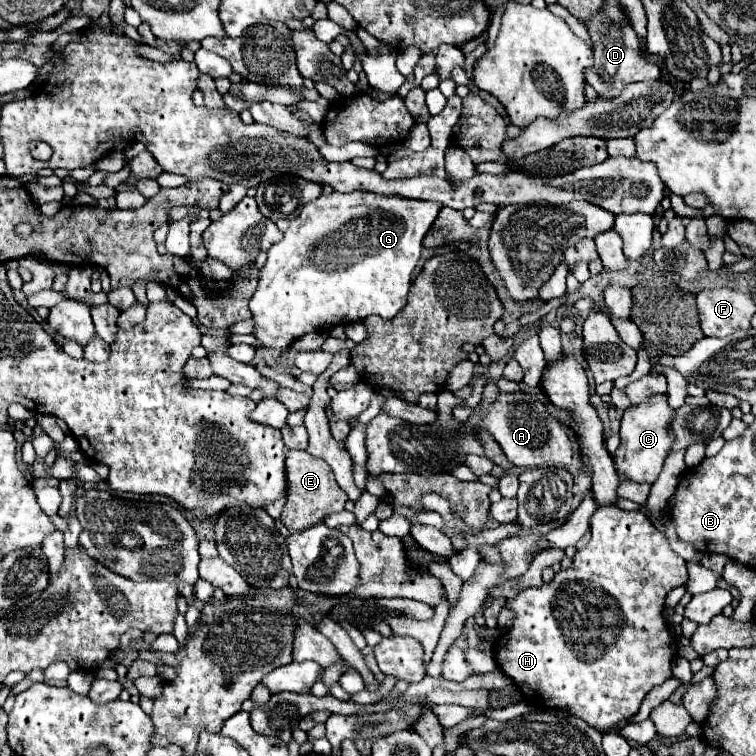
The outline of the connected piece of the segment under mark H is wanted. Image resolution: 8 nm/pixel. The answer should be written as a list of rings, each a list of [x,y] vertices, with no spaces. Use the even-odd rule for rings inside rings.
[[[599,507],[595,511],[595,515],[591,517],[591,533],[593,533],[591,541],[587,543],[587,547],[583,547],[575,553],[573,565],[569,569],[561,569],[559,573],[555,573],[555,579],[551,583],[543,583],[541,587],[527,587],[527,589],[519,591],[513,599],[507,599],[507,607],[515,613],[513,625],[493,643],[493,653],[495,653],[497,667],[507,677],[511,677],[511,681],[519,687],[519,691],[523,693],[523,699],[531,707],[535,707],[535,709],[561,709],[567,715],[579,717],[585,723],[589,723],[589,727],[603,733],[607,729],[617,727],[621,721],[629,721],[639,711],[645,695],[653,687],[661,685],[663,681],[667,681],[671,677],[671,663],[677,657],[677,641],[673,643],[673,635],[669,631],[669,623],[663,617],[663,609],[665,609],[667,591],[687,583],[687,563],[671,549],[665,533],[655,529],[641,511],[623,511],[619,507]]]

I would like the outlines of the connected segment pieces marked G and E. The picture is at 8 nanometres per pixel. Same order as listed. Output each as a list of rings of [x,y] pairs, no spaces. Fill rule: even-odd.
[[[333,191],[331,195],[321,195],[313,201],[309,201],[299,215],[295,215],[291,219],[289,229],[283,233],[283,239],[277,241],[269,253],[267,253],[267,261],[261,269],[261,277],[259,277],[259,285],[257,291],[253,293],[251,301],[249,301],[249,309],[253,313],[253,321],[255,321],[255,337],[263,343],[263,347],[271,347],[271,349],[285,349],[291,341],[301,339],[303,335],[311,333],[311,331],[327,331],[335,325],[347,325],[347,323],[355,323],[355,321],[363,321],[369,315],[379,315],[383,319],[393,319],[407,303],[407,295],[409,295],[409,287],[413,281],[413,271],[419,263],[421,257],[421,249],[423,249],[423,239],[427,235],[427,231],[431,229],[433,221],[437,219],[441,211],[441,203],[429,203],[429,201],[419,201],[419,199],[405,199],[399,195],[373,195],[369,191],[353,191],[349,195]]]
[[[289,451],[285,467],[287,467],[287,487],[289,487],[287,489],[289,499],[281,513],[281,521],[285,527],[303,531],[321,523],[329,513],[343,511],[349,497],[345,495],[345,491],[341,491],[341,487],[337,487],[333,471],[323,459],[317,459],[307,451]]]

